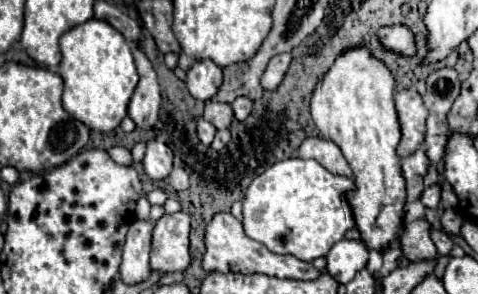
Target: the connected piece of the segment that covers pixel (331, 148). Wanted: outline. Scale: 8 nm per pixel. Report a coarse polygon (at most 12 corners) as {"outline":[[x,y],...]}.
{"outline":[[303,140],[299,158],[313,158],[331,174],[353,178],[335,142]]}

